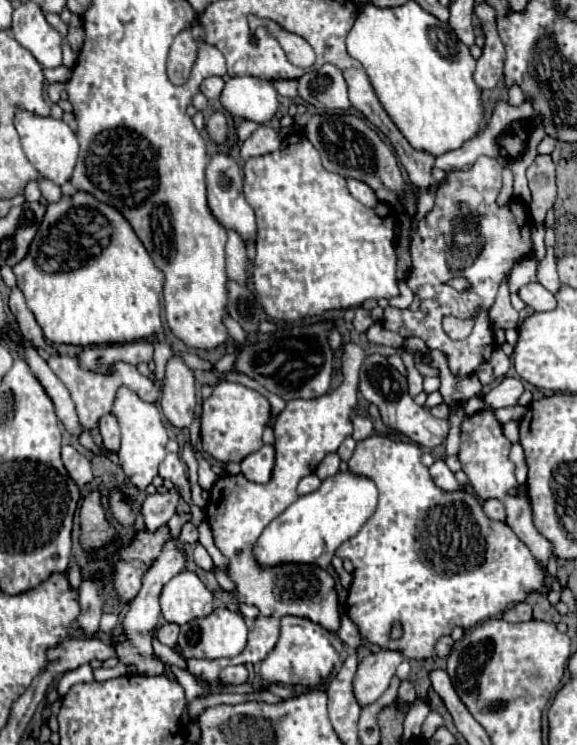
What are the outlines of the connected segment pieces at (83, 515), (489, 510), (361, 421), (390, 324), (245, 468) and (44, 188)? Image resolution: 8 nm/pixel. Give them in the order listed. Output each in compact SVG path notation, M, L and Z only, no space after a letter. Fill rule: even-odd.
M92 493L84 499L80 509L80 521L82 521L80 539L84 547L102 547L104 543L116 537L116 529L108 523L98 493Z
M486 499L486 501L484 501L484 513L486 513L490 519L496 519L496 521L504 521L504 519L506 519L504 503L502 503L502 501L496 501L496 499Z
M356 415L354 419L352 419L352 423L354 423L354 433L352 433L352 437L354 437L354 441L362 441L362 439L366 439L366 437L370 437L372 435L372 421L366 417L366 415Z
M478 157L476 163L468 169L468 171L452 171L448 173L448 179L440 183L440 189L436 191L436 205L434 209L418 223L418 229L412 235L412 243L410 243L410 255L412 255L412 269L406 277L408 287L412 289L412 293L420 299L420 309L412 311L412 309L394 309L394 307L386 307L384 309L384 321L382 325L398 335L406 337L422 337L426 341L426 345L430 349L440 349L446 359L448 359L448 367L456 377L464 377L464 375L472 375L480 363L488 361L488 357L492 355L492 351L496 349L496 341L494 341L494 331L490 327L490 319L488 319L488 309L492 307L498 287L504 281L506 275L510 275L514 263L526 255L530 255L532 251L532 241L530 241L530 229L532 229L532 217L530 211L524 203L512 199L508 205L498 207L496 205L496 197L500 193L502 187L502 165L494 159L494 157ZM454 277L466 277L470 281L470 285L474 287L472 291L466 293L458 293L456 289L452 289L448 283ZM482 305L482 313L478 313L476 317L476 325L472 329L472 333L462 339L462 341L452 341L444 329L442 329L442 317L444 315L454 315L454 317L468 317L476 311L476 307Z
M264 445L256 453L250 453L240 461L242 475L254 483L268 483L274 467L274 447Z
M40 177L40 179L38 179L38 185L40 185L40 191L42 191L42 197L44 197L48 203L58 201L58 199L62 197L62 191L60 191L60 187L58 187L56 183Z

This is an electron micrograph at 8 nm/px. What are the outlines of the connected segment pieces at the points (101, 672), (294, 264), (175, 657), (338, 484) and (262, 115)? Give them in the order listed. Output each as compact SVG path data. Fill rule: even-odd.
M120 662L114 668L101 667L100 669L93 670L93 676L94 680L101 682L125 675L126 672L126 666Z
M286 137L278 151L252 157L244 165L244 195L256 213L256 259L254 289L264 311L276 321L298 321L332 309L362 305L366 299L392 299L398 295L396 285L396 251L394 251L394 209L378 203L374 209L356 201L346 187L346 179L322 167L320 155L306 137Z
M156 638L152 641L155 655L164 663L176 665L183 670L187 670L187 663L183 656L178 655L172 648L160 643Z
M348 469L348 471L338 471L334 477L324 479L318 491L298 497L296 503L292 503L280 517L276 517L276 519L264 529L264 533L260 535L260 539L258 539L256 547L254 547L256 559L258 559L258 563L264 565L264 567L278 565L278 563L292 563L292 561L294 561L294 563L315 564L326 569L331 564L336 549L338 549L346 539L352 539L352 537L360 531L360 527L362 527L362 525L372 517L372 513L376 511L376 505L378 505L378 489L376 489L376 483L374 483L370 477L352 473L350 469Z
M232 77L226 81L220 101L228 113L254 123L268 123L278 111L278 93L268 79Z

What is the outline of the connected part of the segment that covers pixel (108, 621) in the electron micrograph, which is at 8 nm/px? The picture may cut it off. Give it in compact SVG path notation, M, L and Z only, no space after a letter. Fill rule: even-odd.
M104 613L104 615L102 615L100 631L104 631L104 633L114 633L114 631L118 631L118 627L120 627L118 615L110 615L110 613Z

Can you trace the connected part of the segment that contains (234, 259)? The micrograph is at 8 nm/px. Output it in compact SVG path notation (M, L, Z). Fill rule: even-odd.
M234 229L228 231L226 271L228 271L230 279L240 281L240 283L246 281L246 247L244 247L242 237Z

